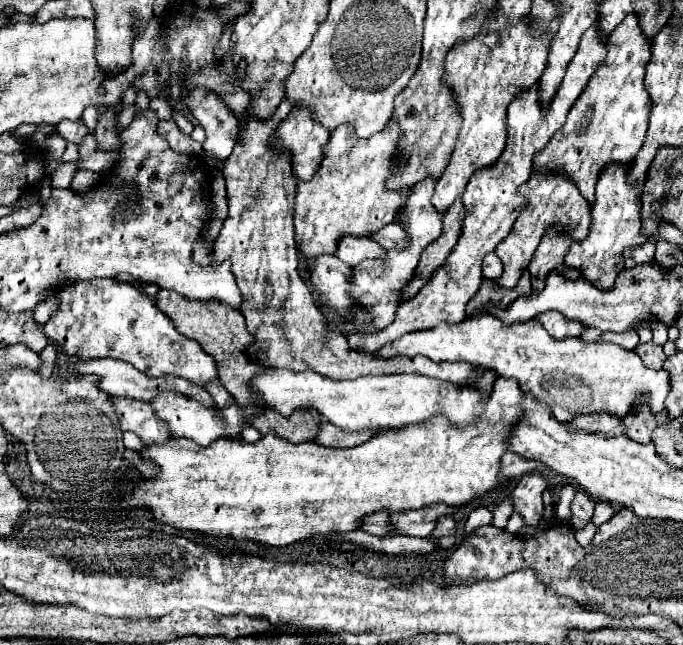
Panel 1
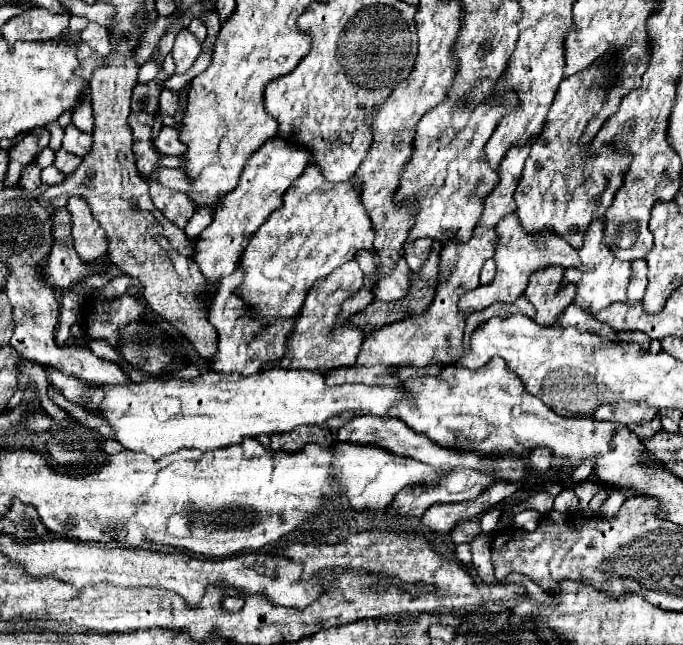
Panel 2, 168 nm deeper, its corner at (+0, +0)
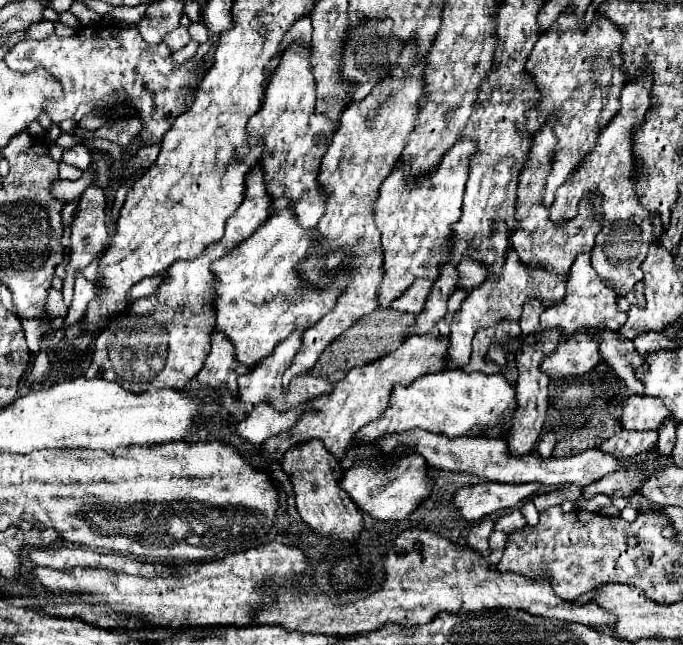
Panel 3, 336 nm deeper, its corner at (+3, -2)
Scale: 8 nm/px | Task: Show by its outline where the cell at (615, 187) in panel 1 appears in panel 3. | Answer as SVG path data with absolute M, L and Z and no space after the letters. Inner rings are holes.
M583 252L581 256L577 256L577 260L573 262L573 268L569 270L567 294L561 300L561 304L557 304L557 308L547 308L541 314L543 328L559 326L565 336L559 340L557 350L543 360L541 370L547 372L555 382L557 380L579 380L583 376L589 376L593 368L599 364L601 356L599 356L597 340L587 336L587 330L589 328L617 330L625 322L625 316L627 314L617 308L617 292L613 292L613 288L609 288L609 284L605 284L601 276L597 276L597 272L591 266L591 254Z

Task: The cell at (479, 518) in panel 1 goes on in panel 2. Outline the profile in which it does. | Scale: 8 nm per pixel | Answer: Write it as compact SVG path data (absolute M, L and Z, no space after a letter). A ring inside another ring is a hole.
M494 508L494 510L490 510L490 512L486 512L482 518L480 518L480 524L482 524L482 532L484 534L492 534L494 530L496 530L496 524L498 524L498 520L500 520L500 510L498 508Z

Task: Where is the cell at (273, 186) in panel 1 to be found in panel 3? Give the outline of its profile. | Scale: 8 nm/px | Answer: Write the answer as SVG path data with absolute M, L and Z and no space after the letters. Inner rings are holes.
M217 330L211 336L211 352L205 360L205 366L197 374L197 382L207 384L211 388L225 382L233 394L233 392L237 392L237 378L241 374L245 374L247 370L251 370L251 368L237 364L231 340L221 330Z

